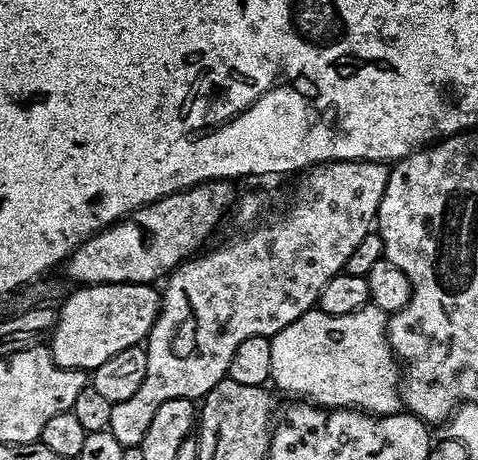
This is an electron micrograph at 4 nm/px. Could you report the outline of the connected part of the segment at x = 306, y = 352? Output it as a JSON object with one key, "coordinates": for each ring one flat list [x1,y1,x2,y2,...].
{"coordinates":[[369,303,366,307,356,310,352,314,324,314,317,310,305,312,300,318,296,318,296,322,292,322,288,326,284,326,284,330,280,330,274,336,270,337,270,345,272,346,272,374,270,380,282,392,291,392,291,397,301,398,303,401,317,404,319,408,327,410,332,408,353,408,371,413,375,416,392,416,400,408,400,361,394,355,394,351,390,349,390,340,386,336,386,326,388,323,388,313,380,310,376,305]]}

